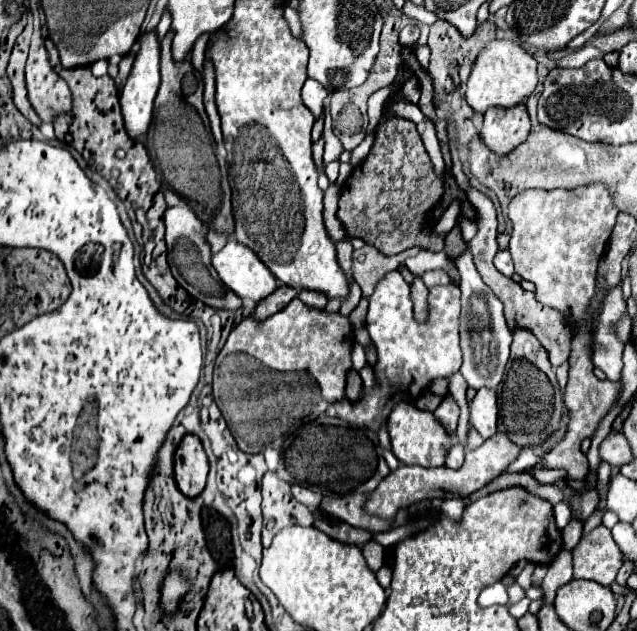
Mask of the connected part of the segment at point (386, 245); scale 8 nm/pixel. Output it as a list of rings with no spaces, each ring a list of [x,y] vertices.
[[[383,108],[371,152],[353,168],[341,188],[337,218],[347,238],[363,238],[383,254],[399,254],[413,246],[443,252],[445,234],[433,234],[433,230],[425,226],[431,208],[441,198],[443,180],[435,174],[415,124]]]

